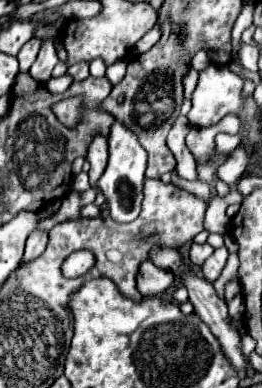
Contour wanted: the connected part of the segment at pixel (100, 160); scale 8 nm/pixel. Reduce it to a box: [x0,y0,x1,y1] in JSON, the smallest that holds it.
[86,137,108,193]

